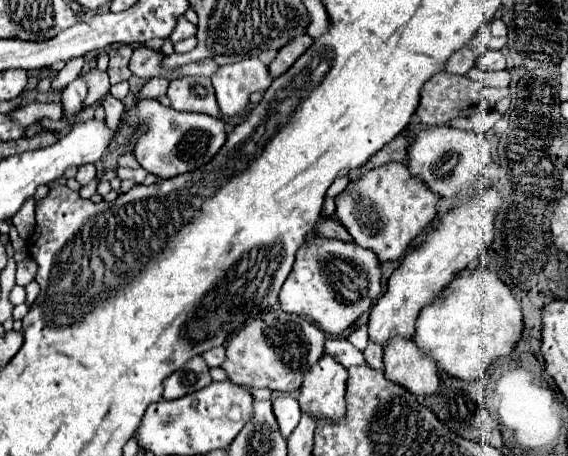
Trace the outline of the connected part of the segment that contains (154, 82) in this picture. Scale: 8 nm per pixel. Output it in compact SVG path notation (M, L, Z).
M151 78L145 88L141 90L141 98L157 98L157 96L163 96L165 90L167 90L167 84L169 80L165 78Z

